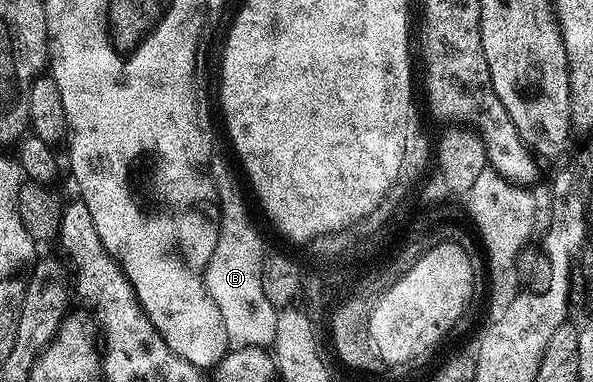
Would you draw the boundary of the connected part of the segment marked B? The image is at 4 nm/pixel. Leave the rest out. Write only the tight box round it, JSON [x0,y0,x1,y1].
[204,161,275,348]

